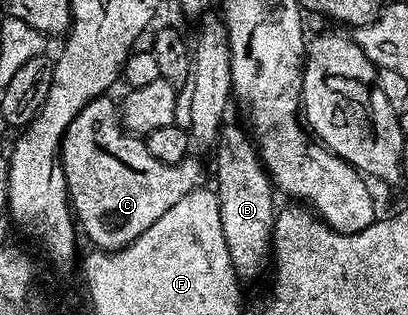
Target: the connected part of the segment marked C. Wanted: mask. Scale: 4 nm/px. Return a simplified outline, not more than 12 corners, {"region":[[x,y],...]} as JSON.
{"region":[[111,96],[63,133],[67,197],[92,247],[123,250],[200,189],[161,164]]}

